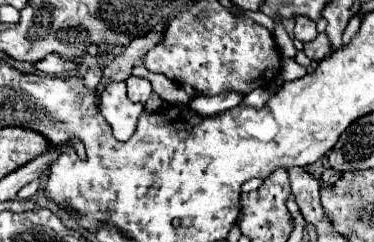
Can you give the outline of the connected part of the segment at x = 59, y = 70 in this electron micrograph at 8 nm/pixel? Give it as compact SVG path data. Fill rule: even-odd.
M49 54L43 62L35 62L33 68L43 74L53 74L53 76L69 76L69 74L77 72L77 64L73 64L67 58L57 56L57 54Z

